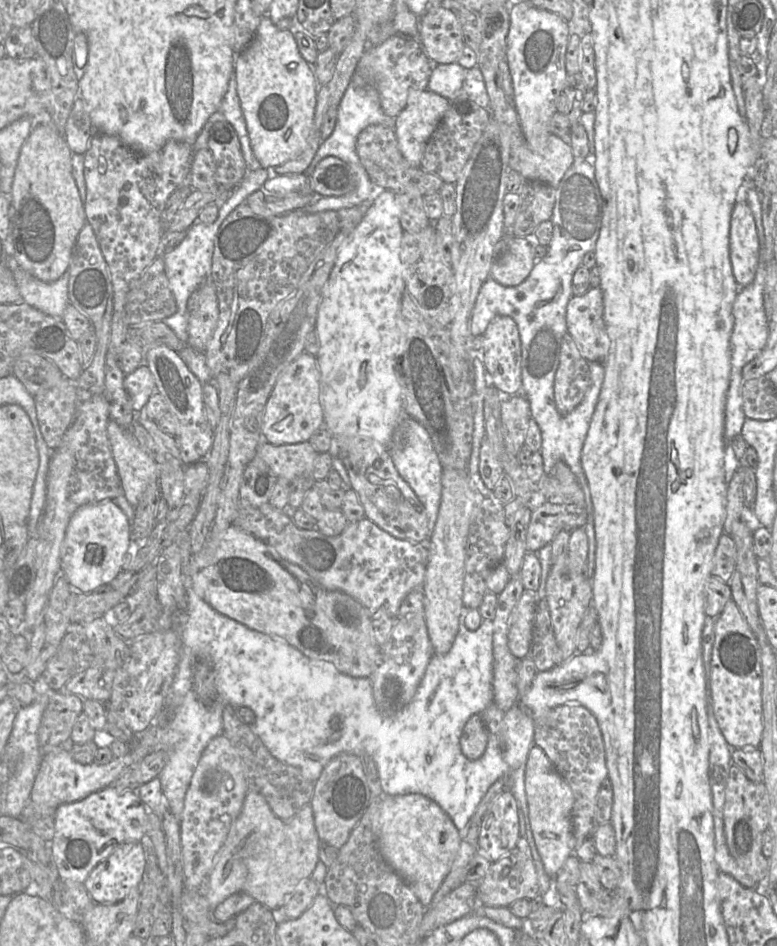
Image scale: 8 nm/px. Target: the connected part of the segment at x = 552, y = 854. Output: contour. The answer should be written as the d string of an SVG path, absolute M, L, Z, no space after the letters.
M535 745L531 748L526 762L525 791L538 854L545 872L551 878L555 878L566 859L574 854L571 822L574 797L569 785L557 772L544 751Z

